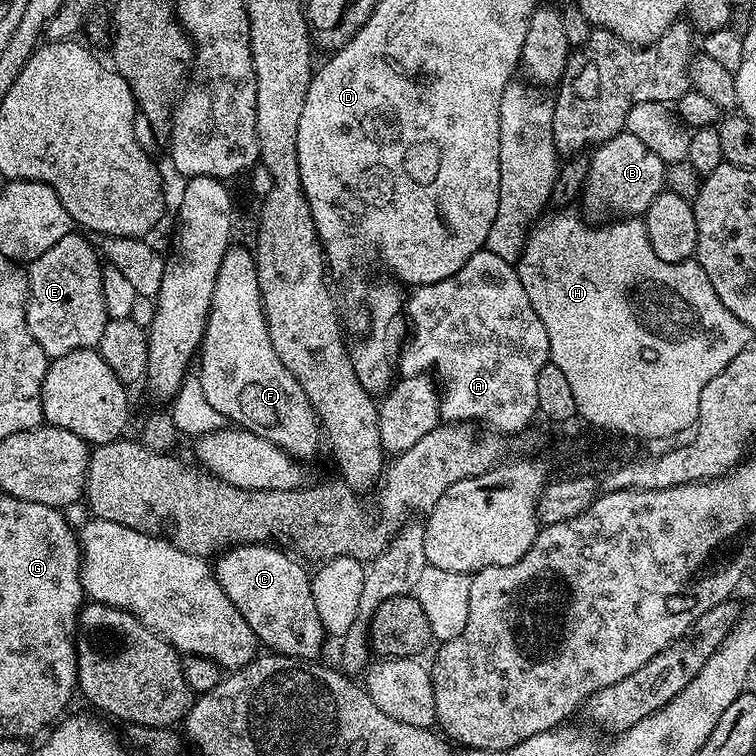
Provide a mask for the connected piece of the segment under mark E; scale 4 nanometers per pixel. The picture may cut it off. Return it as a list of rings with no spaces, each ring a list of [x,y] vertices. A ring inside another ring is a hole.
[[[73,230],[66,238],[54,242],[46,254],[42,254],[37,260],[31,261],[27,269],[28,274],[28,305],[26,306],[26,322],[30,334],[34,334],[34,342],[42,346],[42,350],[55,358],[62,354],[70,354],[74,350],[83,348],[96,348],[102,338],[102,330],[106,330],[108,311],[106,302],[102,298],[102,274],[104,268],[92,249],[92,244],[87,240],[87,235]]]

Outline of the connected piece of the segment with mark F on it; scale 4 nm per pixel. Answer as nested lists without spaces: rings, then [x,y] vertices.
[[[228,247],[222,262],[218,262],[218,278],[214,282],[210,314],[198,349],[198,377],[203,393],[206,394],[210,405],[224,416],[225,421],[266,438],[286,450],[286,454],[290,454],[294,459],[307,462],[319,454],[320,444],[322,448],[320,417],[312,408],[310,398],[306,398],[306,390],[302,390],[298,378],[290,374],[290,370],[282,366],[282,358],[274,354],[274,342],[270,342],[268,323],[264,317],[264,303],[260,297],[256,257],[249,249],[247,252],[244,248],[236,247]]]

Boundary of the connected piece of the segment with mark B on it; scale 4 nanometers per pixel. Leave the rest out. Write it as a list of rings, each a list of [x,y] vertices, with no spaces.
[[[625,130],[599,145],[591,153],[590,170],[584,182],[582,193],[582,205],[584,204],[585,212],[583,212],[583,215],[592,222],[604,222],[611,216],[616,218],[640,218],[647,212],[650,202],[654,202],[654,198],[658,198],[658,194],[665,191],[665,188],[666,165],[664,160],[658,158],[658,154],[654,154],[654,150],[649,150],[641,140],[634,138],[634,134]]]

